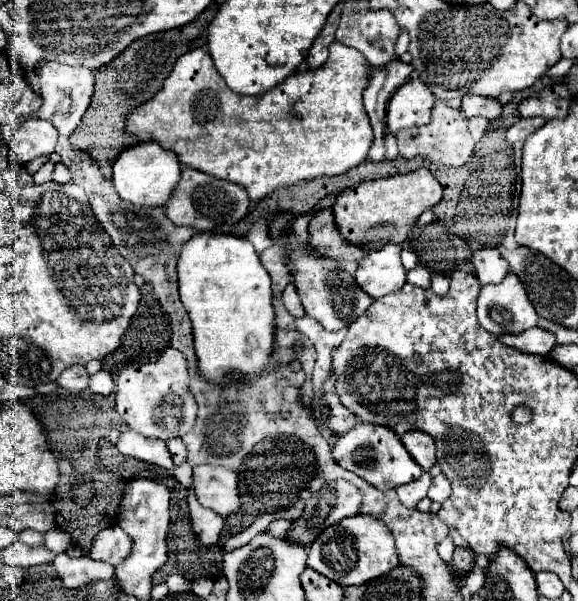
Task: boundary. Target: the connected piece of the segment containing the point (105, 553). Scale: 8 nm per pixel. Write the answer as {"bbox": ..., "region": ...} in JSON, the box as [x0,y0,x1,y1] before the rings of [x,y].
{"bbox":[90,524,134,567],"region":[[[117,524],[111,525],[94,537],[90,557],[106,561],[106,563],[116,567],[130,555],[132,547],[134,547],[134,541],[123,533]]]}

